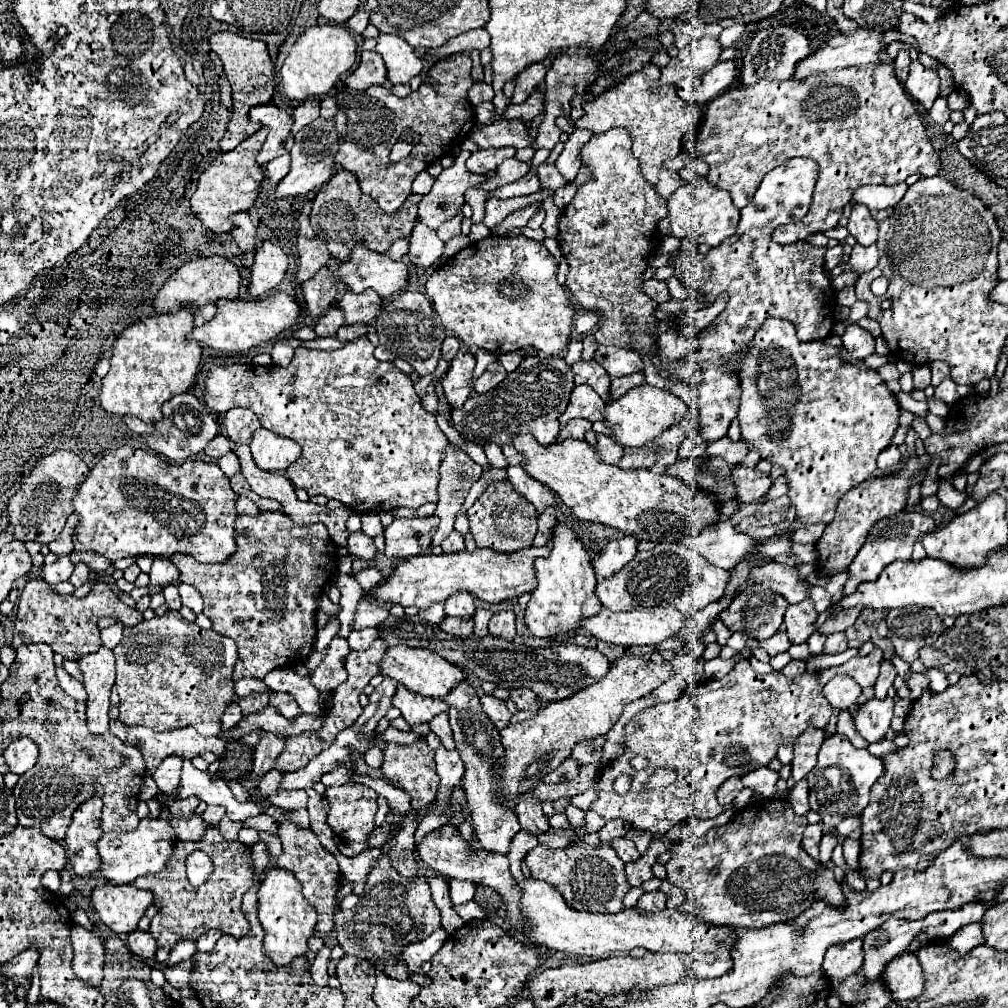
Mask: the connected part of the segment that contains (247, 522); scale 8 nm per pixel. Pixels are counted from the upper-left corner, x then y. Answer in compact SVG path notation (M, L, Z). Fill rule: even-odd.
M261 511L255 517L239 515L237 523L237 551L223 563L207 565L195 561L191 555L177 553L173 557L175 567L181 571L181 581L193 585L203 601L203 613L211 619L213 631L227 635L235 641L239 649L239 659L235 663L233 681L237 683L243 677L263 679L269 671L279 667L301 665L307 655L313 651L317 627L315 627L315 593L325 585L335 571L335 545L329 539L329 533L323 523L315 525L295 525L285 513Z

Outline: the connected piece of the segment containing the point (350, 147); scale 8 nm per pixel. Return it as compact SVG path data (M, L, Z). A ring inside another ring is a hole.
M455 53L451 55L451 61L439 61L433 65L433 69L429 69L429 77L435 81L433 85L421 83L417 91L403 99L395 97L383 85L373 85L365 91L343 89L337 93L335 129L339 133L339 151L333 159L343 169L355 173L361 191L371 195L387 213L395 213L405 203L405 199L411 195L411 183L417 173L429 167L433 161L449 155L455 145L461 145L469 135L471 121L475 125L475 113L467 101L467 89L473 85L469 53ZM405 129L419 133L421 139L407 159L391 165L391 145Z

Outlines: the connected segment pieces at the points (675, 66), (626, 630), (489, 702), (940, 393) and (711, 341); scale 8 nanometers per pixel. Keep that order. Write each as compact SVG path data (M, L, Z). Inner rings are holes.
M703 37L703 39L695 41L695 43L689 43L661 71L661 79L659 79L661 85L677 83L677 81L681 81L685 77L695 79L695 77L705 75L717 63L719 53L721 53L721 45L713 37Z
M601 607L601 611L597 615L581 621L581 629L587 635L593 635L605 643L631 647L631 645L661 643L663 639L673 637L683 627L685 621L687 621L687 617L673 607L635 607L631 611L621 611L621 613L613 613L607 607Z
M481 695L481 707L487 713L487 717L493 721L493 725L497 729L503 729L509 725L511 713L505 707L505 701L493 697L493 695Z
M945 379L939 387L935 387L935 395L933 395L935 399L939 399L939 401L943 401L943 403L947 403L949 407L951 405L955 405L961 397L959 397L959 393L957 393L957 385L953 383L953 379Z
M803 157L789 159L763 177L751 203L745 209L741 209L741 219L735 235L725 239L725 243L709 249L707 253L699 253L695 249L671 253L669 265L675 271L673 277L677 277L687 289L697 291L699 295L695 295L695 299L701 301L705 307L711 307L717 301L717 297L725 293L729 295L725 309L705 329L699 331L699 347L689 357L683 357L685 361L697 361L701 365L703 379L697 387L693 387L693 393L699 397L699 425L701 425L701 437L705 441L717 441L725 437L731 421L737 415L737 407L741 399L741 381L737 379L735 371L731 371L729 363L735 359L733 355L741 355L741 351L749 347L757 327L761 327L765 319L777 317L793 323L797 337L801 341L825 341L833 333L833 327L837 323L837 299L829 271L825 269L827 247L815 247L811 243L779 245L779 243L771 243L769 239L773 227L783 223L793 223L795 217L803 217L809 211L815 181L817 181L817 163Z

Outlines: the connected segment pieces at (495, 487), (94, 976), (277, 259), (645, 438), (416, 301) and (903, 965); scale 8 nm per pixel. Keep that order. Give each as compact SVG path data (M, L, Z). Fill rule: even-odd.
M495 481L491 483L485 493L479 495L479 499L473 503L473 507L467 511L467 517L471 521L471 535L477 543L477 547L489 547L501 553L519 551L525 547L531 547L531 541L537 531L537 511L529 505L507 481Z
M79 925L71 927L71 941L73 941L73 971L83 983L93 987L101 985L103 979L103 963L105 963L105 949L99 937L93 931L87 931Z
M263 241L261 247L255 251L255 259L251 265L251 279L247 291L251 297L261 297L269 289L277 287L287 269L287 255L281 247L273 245L271 241Z
M643 383L637 385L635 389L629 389L625 397L607 403L603 409L603 421L611 429L613 441L617 441L621 447L641 447L653 441L671 425L677 425L685 417L685 413L687 413L687 405L671 391Z
M403 291L393 301L389 301L375 321L379 343L387 347L395 357L405 359L421 377L435 371L437 359L441 357L441 343L445 339L445 329L437 319L429 299L417 291Z
M909 951L893 957L893 961L883 967L879 979L885 983L885 989L891 991L895 1001L915 999L923 993L923 971L917 955Z

